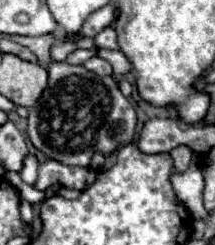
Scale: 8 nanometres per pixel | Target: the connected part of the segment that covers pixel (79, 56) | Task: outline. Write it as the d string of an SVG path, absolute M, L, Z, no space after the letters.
M77 49L77 51L73 51L73 53L69 53L67 55L67 59L65 59L65 63L77 63L77 65L81 65L81 63L85 63L89 57L93 57L95 55L95 51L91 49L91 51L87 51L87 49Z

